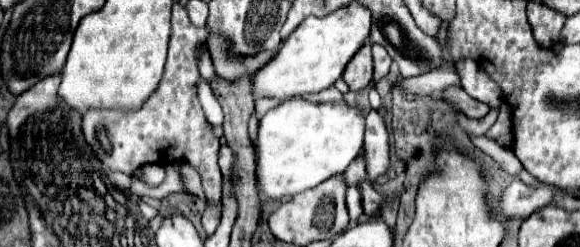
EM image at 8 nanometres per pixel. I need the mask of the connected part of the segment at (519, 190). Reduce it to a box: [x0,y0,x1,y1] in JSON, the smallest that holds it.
[500,179,552,219]

